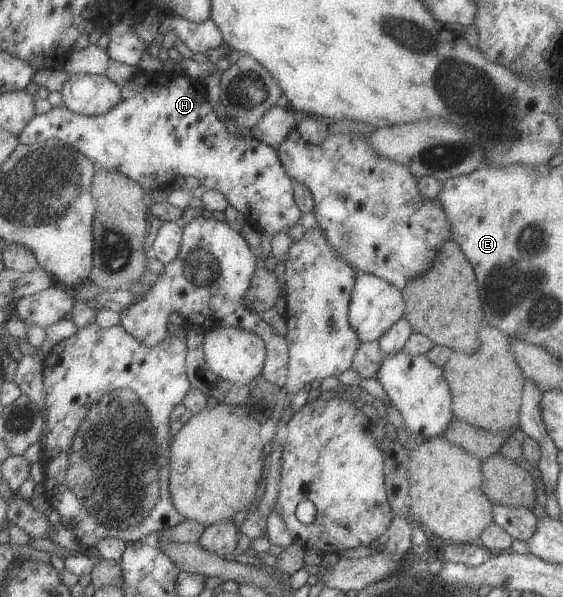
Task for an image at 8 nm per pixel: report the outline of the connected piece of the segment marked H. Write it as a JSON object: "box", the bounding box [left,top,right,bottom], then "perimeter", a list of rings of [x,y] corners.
{"box":[18,69,303,236],"perimeter":[[[165,69],[161,75],[152,75],[151,73],[139,70],[138,74],[123,88],[122,96],[123,99],[121,102],[119,102],[115,108],[105,115],[81,115],[68,110],[64,105],[61,107],[55,107],[46,114],[37,115],[36,118],[33,118],[32,122],[29,122],[29,125],[25,128],[25,131],[18,136],[20,144],[31,145],[43,143],[49,141],[50,139],[61,140],[62,142],[75,146],[90,160],[93,160],[95,166],[97,167],[96,171],[104,169],[107,171],[116,171],[125,174],[126,176],[133,178],[136,182],[139,182],[141,187],[145,188],[145,190],[153,190],[155,188],[161,189],[161,187],[169,184],[169,182],[172,182],[174,178],[177,179],[179,176],[185,176],[186,178],[189,178],[190,176],[194,177],[199,180],[200,185],[207,187],[207,189],[219,191],[225,195],[228,203],[245,215],[250,224],[256,226],[261,231],[267,232],[271,236],[281,231],[287,233],[293,224],[299,223],[303,212],[300,210],[300,206],[296,202],[296,195],[294,194],[294,179],[286,171],[278,150],[267,145],[265,142],[260,142],[259,140],[254,139],[251,136],[241,137],[237,133],[229,132],[229,130],[227,130],[227,124],[225,124],[225,122],[217,116],[215,108],[211,106],[211,102],[209,101],[213,97],[208,93],[208,89],[206,89],[204,82],[193,80],[188,76],[183,76],[183,74],[175,74],[174,71],[169,69]]]}

